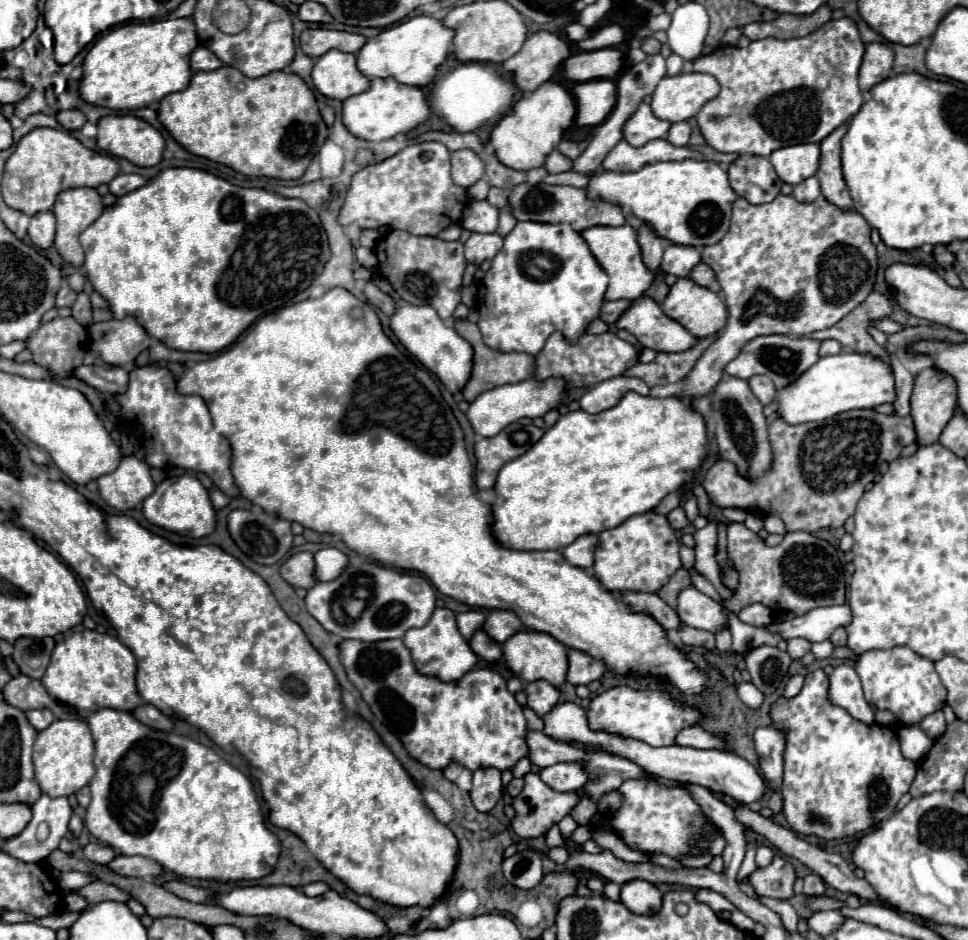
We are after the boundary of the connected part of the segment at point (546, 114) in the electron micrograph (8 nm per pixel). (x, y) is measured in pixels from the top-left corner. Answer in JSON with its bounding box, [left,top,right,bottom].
[490,82,576,170]

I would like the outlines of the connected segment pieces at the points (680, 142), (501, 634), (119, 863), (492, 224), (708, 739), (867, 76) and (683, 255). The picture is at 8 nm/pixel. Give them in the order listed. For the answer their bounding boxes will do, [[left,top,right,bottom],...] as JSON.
[[666,122,690,146],[482,610,524,644],[108,856,162,878],[460,200,498,234],[676,726,724,750],[860,44,894,92],[660,244,700,278]]

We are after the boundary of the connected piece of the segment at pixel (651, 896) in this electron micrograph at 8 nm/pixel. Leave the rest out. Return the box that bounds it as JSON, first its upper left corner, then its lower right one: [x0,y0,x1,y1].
[620,880,662,916]

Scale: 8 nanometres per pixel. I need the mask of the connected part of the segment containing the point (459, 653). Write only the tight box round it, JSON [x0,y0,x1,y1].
[404,608,478,682]

